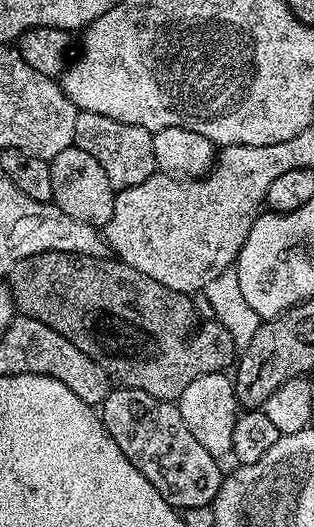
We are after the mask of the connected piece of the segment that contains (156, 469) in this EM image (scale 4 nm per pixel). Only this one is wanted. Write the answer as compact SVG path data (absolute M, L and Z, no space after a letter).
M117 386L99 406L99 415L119 450L127 454L131 466L159 490L172 508L184 510L212 505L221 489L223 471L217 465L218 457L207 454L191 430L187 430L187 422L183 422L176 403L151 398L143 390Z

